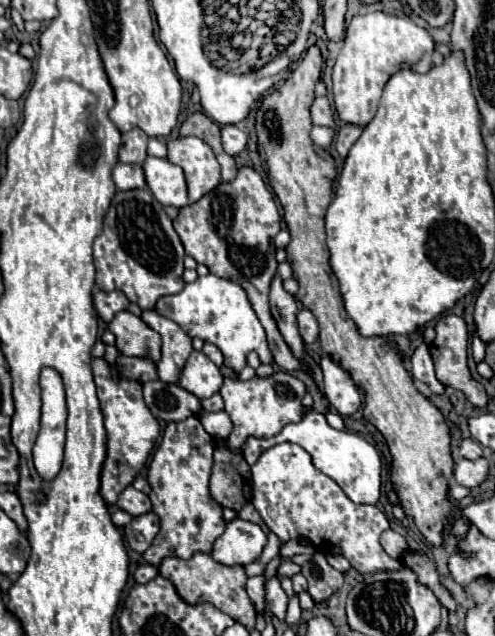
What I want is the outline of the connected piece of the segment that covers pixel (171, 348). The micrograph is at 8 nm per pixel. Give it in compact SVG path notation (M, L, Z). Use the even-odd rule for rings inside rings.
M143 311L141 319L161 335L163 341L163 355L157 363L159 369L159 379L161 381L171 381L177 383L181 369L189 357L189 353L193 351L191 347L191 337L173 321L157 315L155 311Z

